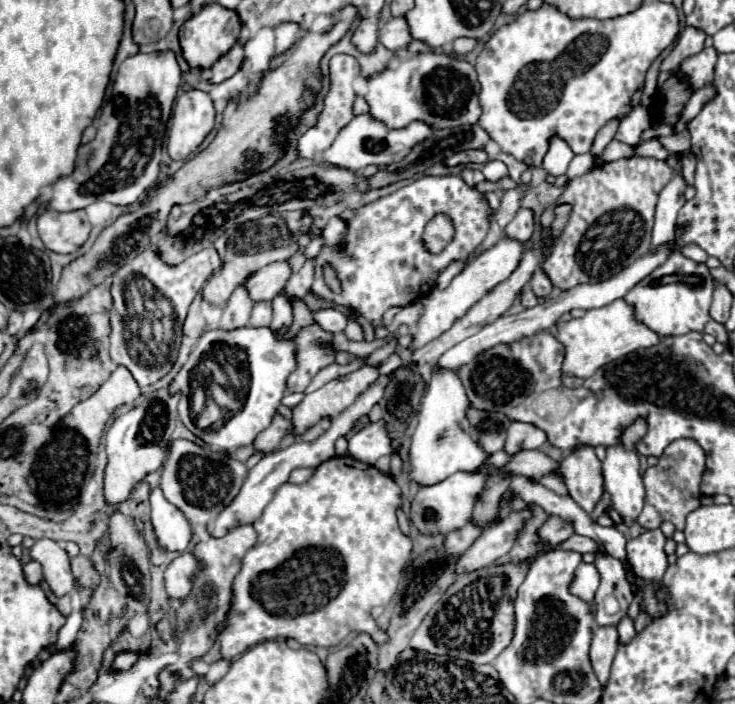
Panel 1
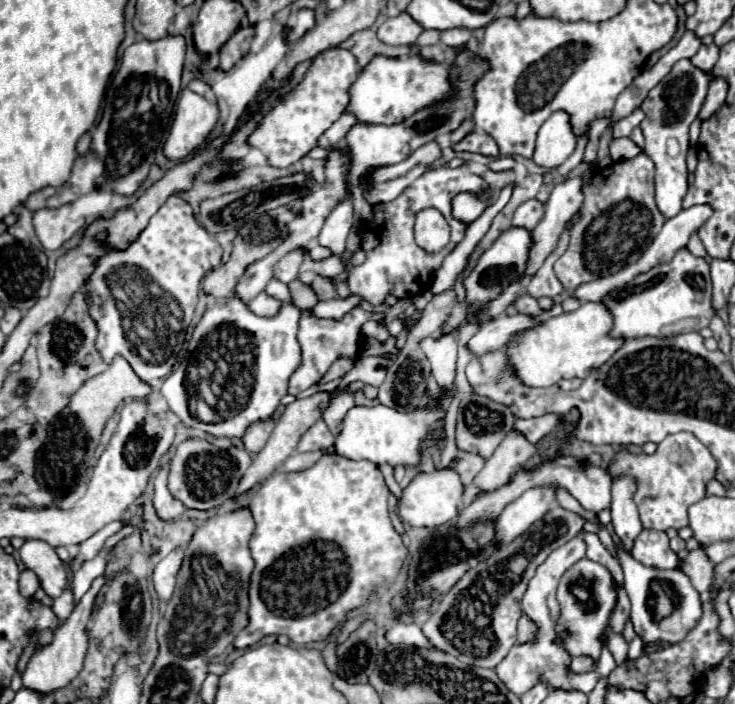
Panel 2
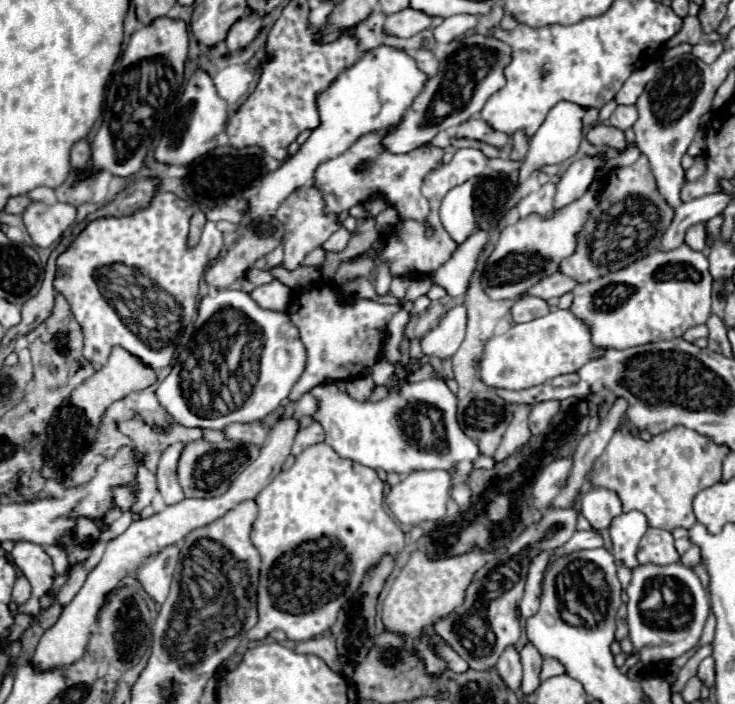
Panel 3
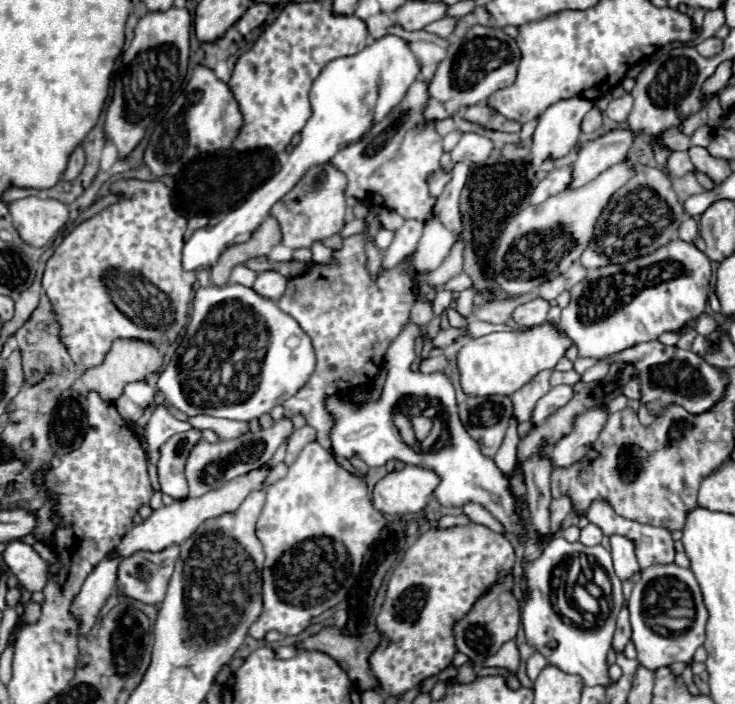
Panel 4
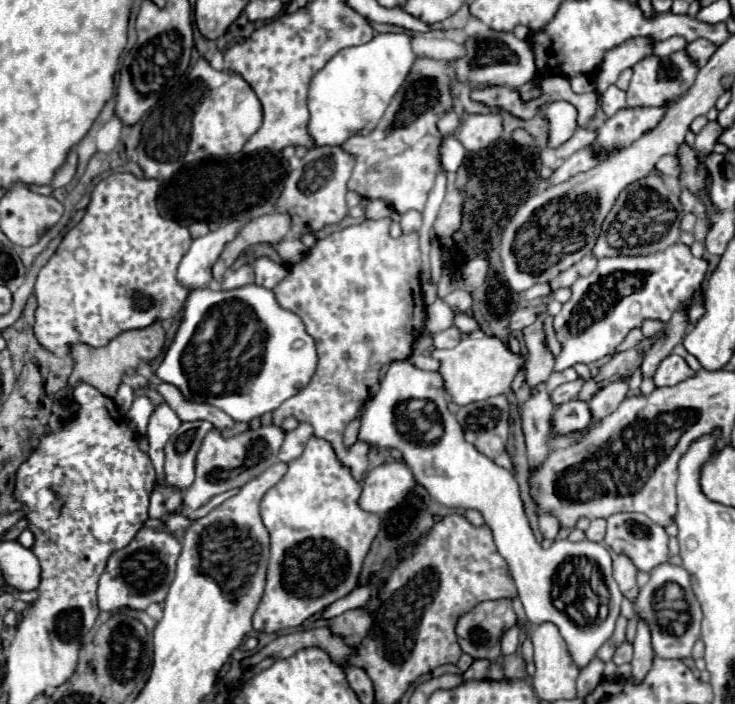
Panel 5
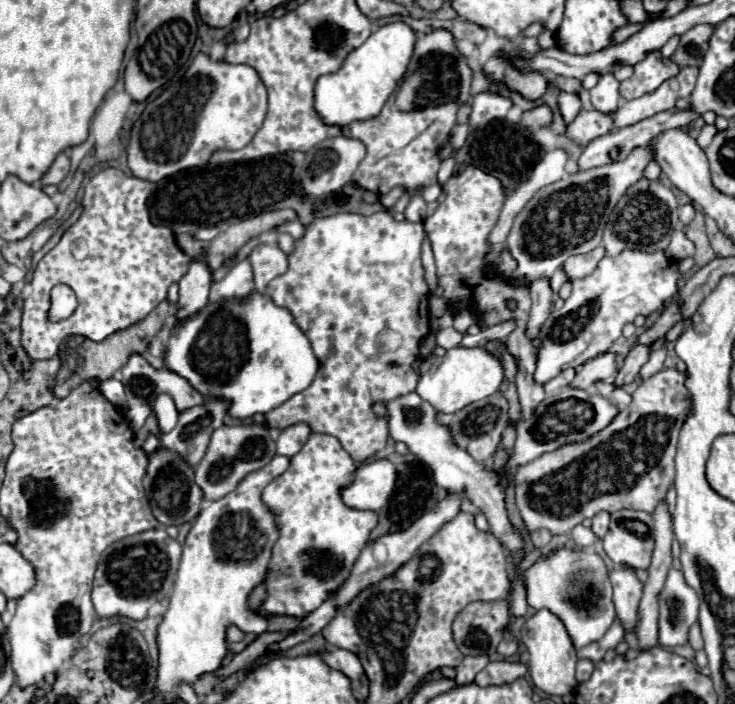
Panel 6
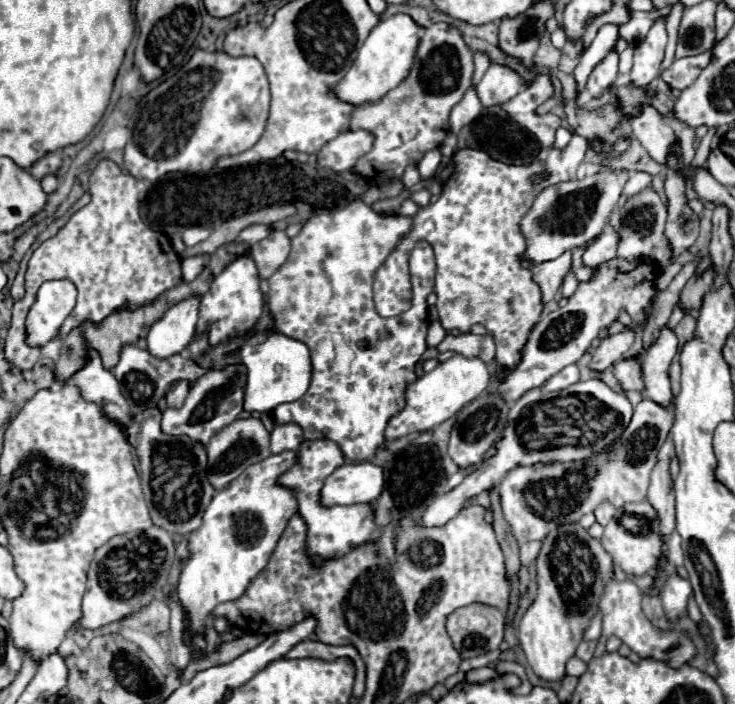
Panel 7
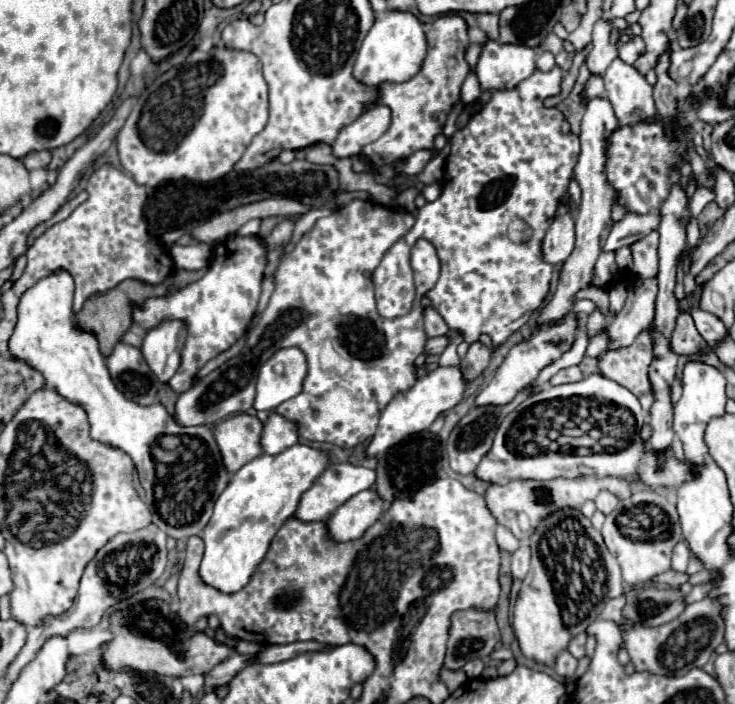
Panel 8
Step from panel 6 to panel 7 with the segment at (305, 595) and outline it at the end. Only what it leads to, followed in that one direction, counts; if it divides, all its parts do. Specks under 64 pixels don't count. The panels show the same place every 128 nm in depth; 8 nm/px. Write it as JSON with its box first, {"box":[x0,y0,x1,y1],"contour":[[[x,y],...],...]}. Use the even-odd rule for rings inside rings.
{"box":[280,440,376,564],"contour":[[[304,440],[298,450],[298,462],[292,470],[280,476],[280,484],[288,486],[296,492],[298,512],[308,524],[308,544],[306,550],[316,564],[322,564],[330,558],[340,558],[352,548],[370,540],[376,530],[374,524],[374,506],[370,504],[352,504],[352,506],[336,506],[324,508],[320,504],[320,490],[326,476],[330,476],[338,466],[344,464],[342,450],[332,440]]]}

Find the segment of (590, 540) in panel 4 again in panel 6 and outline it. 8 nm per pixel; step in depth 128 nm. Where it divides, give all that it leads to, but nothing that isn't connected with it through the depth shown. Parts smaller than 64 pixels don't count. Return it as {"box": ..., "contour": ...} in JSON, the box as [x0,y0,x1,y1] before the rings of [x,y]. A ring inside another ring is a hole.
{"box":[592,512,610,538],"contour":[[[598,512],[592,520],[592,530],[602,538],[606,532],[608,532],[608,520],[610,520],[610,514],[608,512]]]}

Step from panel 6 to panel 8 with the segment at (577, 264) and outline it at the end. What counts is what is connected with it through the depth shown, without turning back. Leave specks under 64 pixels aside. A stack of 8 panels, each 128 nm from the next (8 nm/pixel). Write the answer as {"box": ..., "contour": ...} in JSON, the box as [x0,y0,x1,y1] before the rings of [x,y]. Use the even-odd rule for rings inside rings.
{"box":[604,214,660,250],"contour":[[[626,214],[618,224],[612,226],[612,234],[608,236],[604,250],[618,250],[622,246],[630,246],[632,242],[648,236],[652,230],[656,230],[660,224],[660,214]]]}

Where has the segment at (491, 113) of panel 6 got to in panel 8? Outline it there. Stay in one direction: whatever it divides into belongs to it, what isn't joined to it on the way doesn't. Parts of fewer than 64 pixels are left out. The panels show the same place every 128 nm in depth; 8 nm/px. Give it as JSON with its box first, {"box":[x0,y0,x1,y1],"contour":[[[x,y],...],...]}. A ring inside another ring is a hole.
{"box":[476,40,538,90],"contour":[[[486,40],[476,64],[476,76],[482,90],[514,88],[536,70],[538,48],[522,44],[502,44]]]}

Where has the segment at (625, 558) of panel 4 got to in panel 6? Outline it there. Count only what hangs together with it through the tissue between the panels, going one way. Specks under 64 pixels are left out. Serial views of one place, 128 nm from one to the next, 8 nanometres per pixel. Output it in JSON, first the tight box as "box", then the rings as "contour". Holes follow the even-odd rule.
{"box":[610,568,642,632],"contour":[[[618,568],[610,572],[610,582],[614,588],[614,608],[620,622],[624,622],[624,630],[636,632],[636,616],[638,602],[642,596],[642,582],[636,578],[632,568]]]}

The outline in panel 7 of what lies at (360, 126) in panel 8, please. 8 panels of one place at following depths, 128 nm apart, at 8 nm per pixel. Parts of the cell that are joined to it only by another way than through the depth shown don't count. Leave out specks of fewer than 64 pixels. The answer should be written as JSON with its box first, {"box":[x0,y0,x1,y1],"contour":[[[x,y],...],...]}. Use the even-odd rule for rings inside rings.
{"box":[318,128,372,172],"contour":[[[362,128],[342,132],[318,152],[318,168],[330,168],[334,172],[352,170],[358,158],[362,158],[372,144],[372,132],[364,132]]]}

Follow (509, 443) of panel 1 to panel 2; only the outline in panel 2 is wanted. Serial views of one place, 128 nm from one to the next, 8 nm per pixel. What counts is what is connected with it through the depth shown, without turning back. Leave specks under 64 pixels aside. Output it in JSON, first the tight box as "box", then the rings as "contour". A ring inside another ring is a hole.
{"box":[514,414,558,444],"contour":[[[544,414],[544,416],[538,416],[538,418],[532,418],[532,420],[518,420],[514,424],[516,430],[520,430],[532,444],[536,444],[542,436],[546,436],[548,432],[552,432],[558,424],[558,416],[556,414]]]}

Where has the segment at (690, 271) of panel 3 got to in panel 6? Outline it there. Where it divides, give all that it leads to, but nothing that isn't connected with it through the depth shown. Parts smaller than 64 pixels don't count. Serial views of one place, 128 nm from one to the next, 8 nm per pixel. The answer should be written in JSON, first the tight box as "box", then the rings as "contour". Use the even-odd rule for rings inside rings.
{"box":[534,252,682,384],"contour":[[[620,252],[618,256],[604,256],[590,276],[572,280],[574,290],[570,298],[566,298],[560,310],[552,310],[548,320],[544,322],[544,328],[540,330],[542,344],[538,350],[534,380],[538,384],[546,384],[554,376],[558,376],[562,370],[576,368],[584,364],[586,360],[596,358],[598,354],[604,354],[612,346],[612,342],[618,340],[626,322],[634,322],[638,314],[650,316],[658,308],[662,308],[666,300],[670,300],[676,294],[678,278],[682,278],[682,274],[678,272],[678,264],[672,262],[664,252]]]}

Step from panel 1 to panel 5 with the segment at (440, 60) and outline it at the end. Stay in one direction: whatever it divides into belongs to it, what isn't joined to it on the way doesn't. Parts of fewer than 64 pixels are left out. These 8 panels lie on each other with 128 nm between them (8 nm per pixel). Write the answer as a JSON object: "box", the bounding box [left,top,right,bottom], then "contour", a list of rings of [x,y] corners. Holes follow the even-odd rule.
{"box":[176,32,414,290],"contour":[[[406,32],[376,34],[366,44],[340,50],[310,82],[308,130],[316,146],[340,146],[362,130],[370,132],[404,84],[414,60],[412,38]],[[232,222],[216,232],[208,232],[206,236],[196,238],[178,266],[176,280],[188,290],[206,288],[206,284],[212,282],[214,262],[218,260],[224,244],[236,236],[240,226],[242,222]]]}

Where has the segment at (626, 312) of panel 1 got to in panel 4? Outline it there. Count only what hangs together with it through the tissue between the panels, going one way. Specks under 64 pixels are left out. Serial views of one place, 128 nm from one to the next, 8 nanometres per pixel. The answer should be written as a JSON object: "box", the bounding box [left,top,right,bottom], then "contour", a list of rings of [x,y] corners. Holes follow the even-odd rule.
{"box":[458,324,572,396],"contour":[[[542,324],[528,332],[494,332],[488,336],[474,338],[458,350],[458,372],[460,386],[466,396],[494,396],[514,394],[528,380],[546,368],[554,368],[556,362],[566,354],[572,342],[554,324]]]}

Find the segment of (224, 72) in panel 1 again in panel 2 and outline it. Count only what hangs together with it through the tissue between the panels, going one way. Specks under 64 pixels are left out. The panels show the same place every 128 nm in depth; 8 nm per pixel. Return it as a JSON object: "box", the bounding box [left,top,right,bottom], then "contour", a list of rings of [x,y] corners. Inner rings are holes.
{"box":[220,26,254,70],"contour":[[[254,26],[238,28],[228,40],[228,44],[220,48],[220,70],[230,70],[240,58],[244,58],[248,54],[252,38],[254,38]]]}

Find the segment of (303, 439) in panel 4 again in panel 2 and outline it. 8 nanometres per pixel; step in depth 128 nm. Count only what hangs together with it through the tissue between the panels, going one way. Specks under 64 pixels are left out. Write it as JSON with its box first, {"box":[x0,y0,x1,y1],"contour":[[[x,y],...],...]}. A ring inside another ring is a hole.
{"box":[298,420,334,452],"contour":[[[318,420],[298,442],[298,452],[312,452],[312,450],[322,450],[330,448],[334,444],[334,436],[328,430],[324,420]]]}

